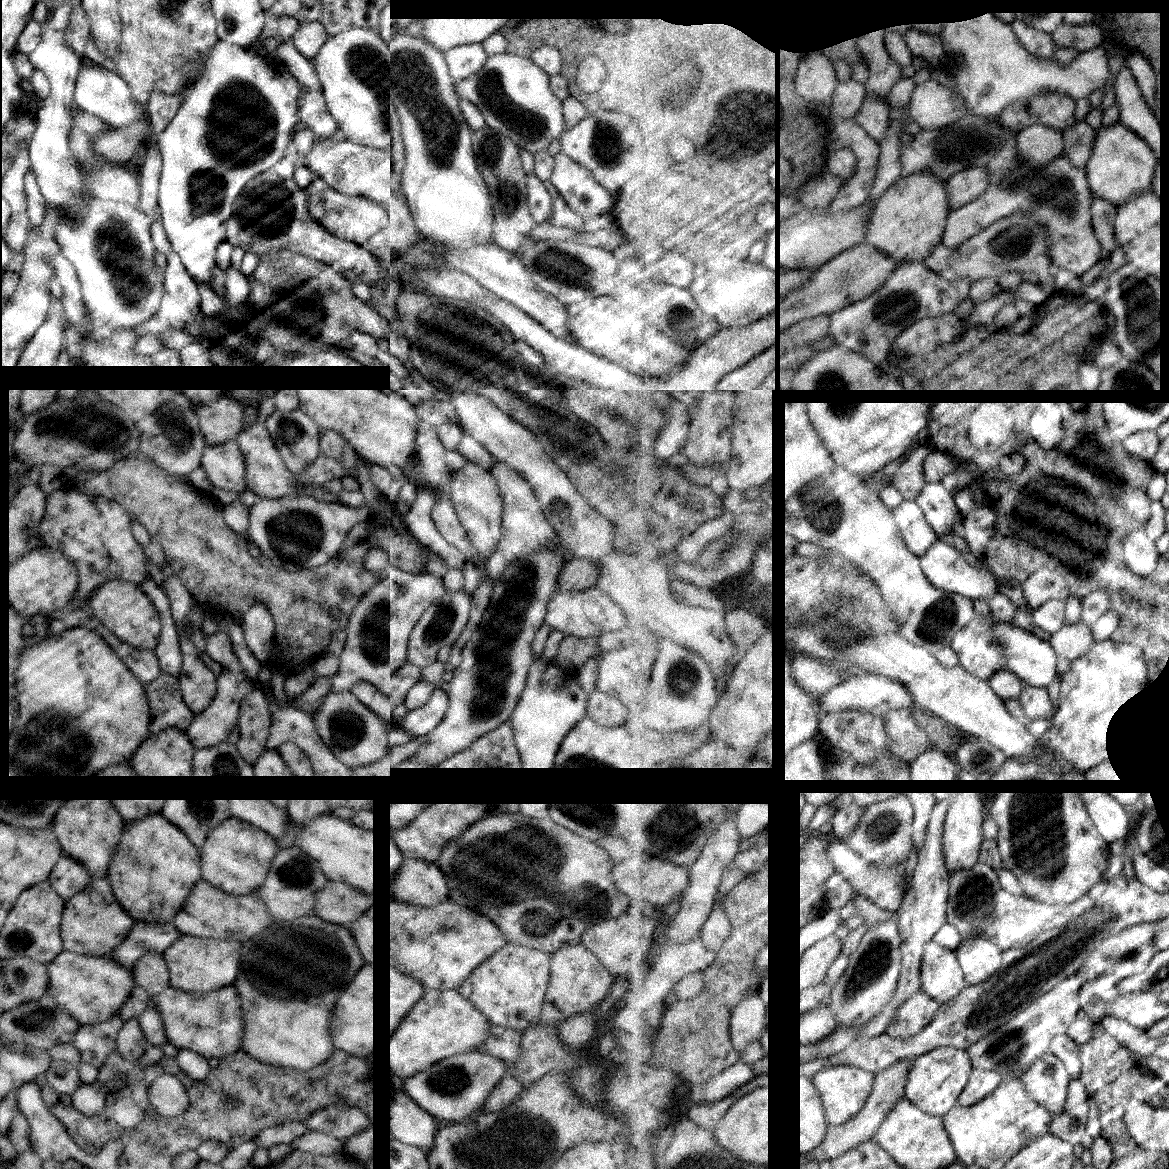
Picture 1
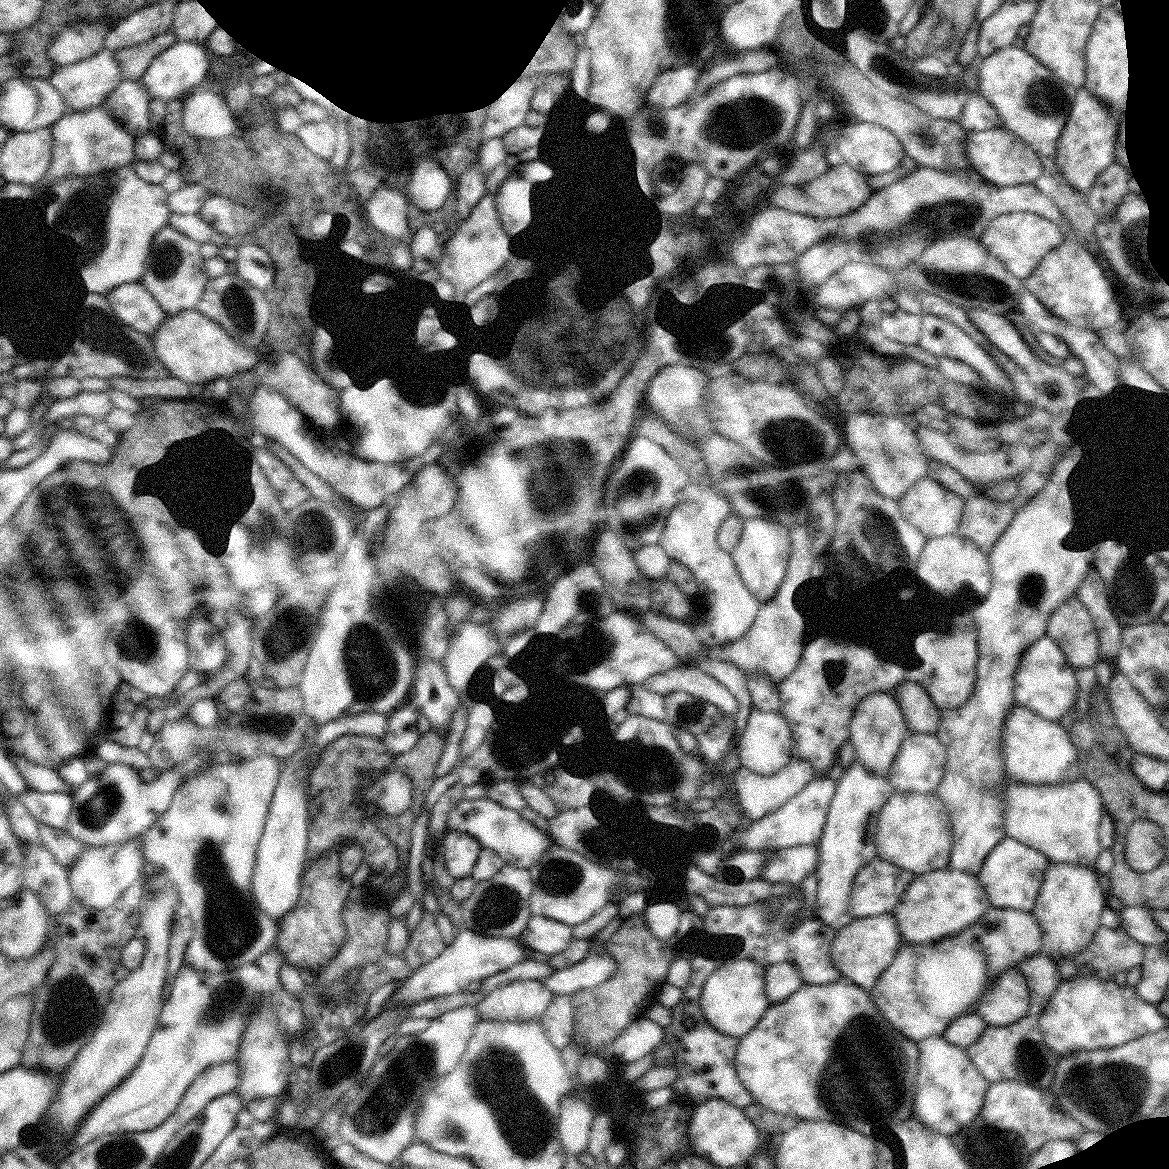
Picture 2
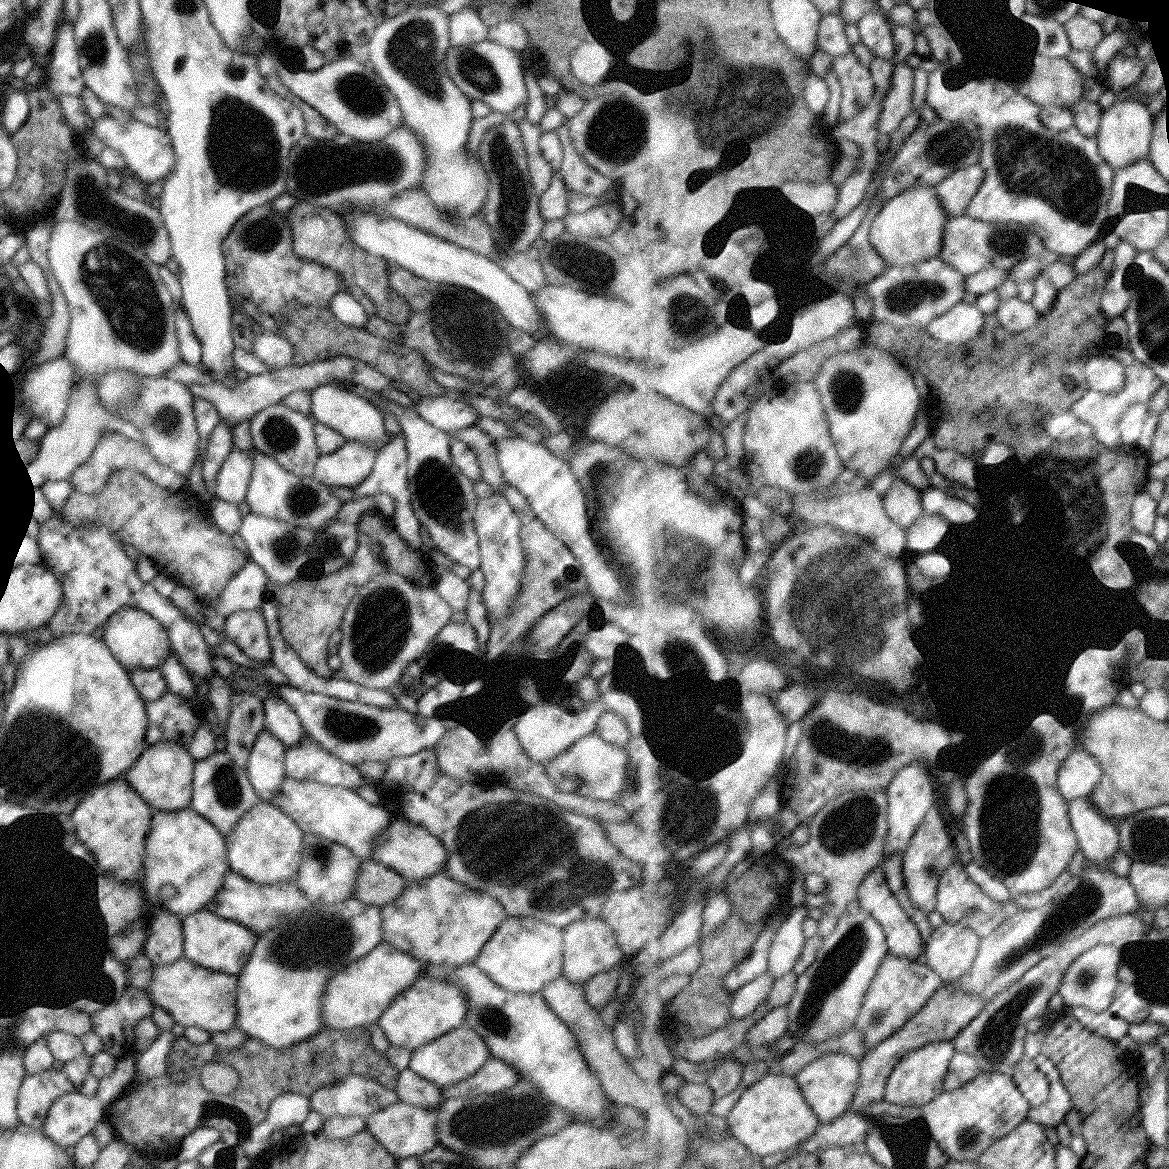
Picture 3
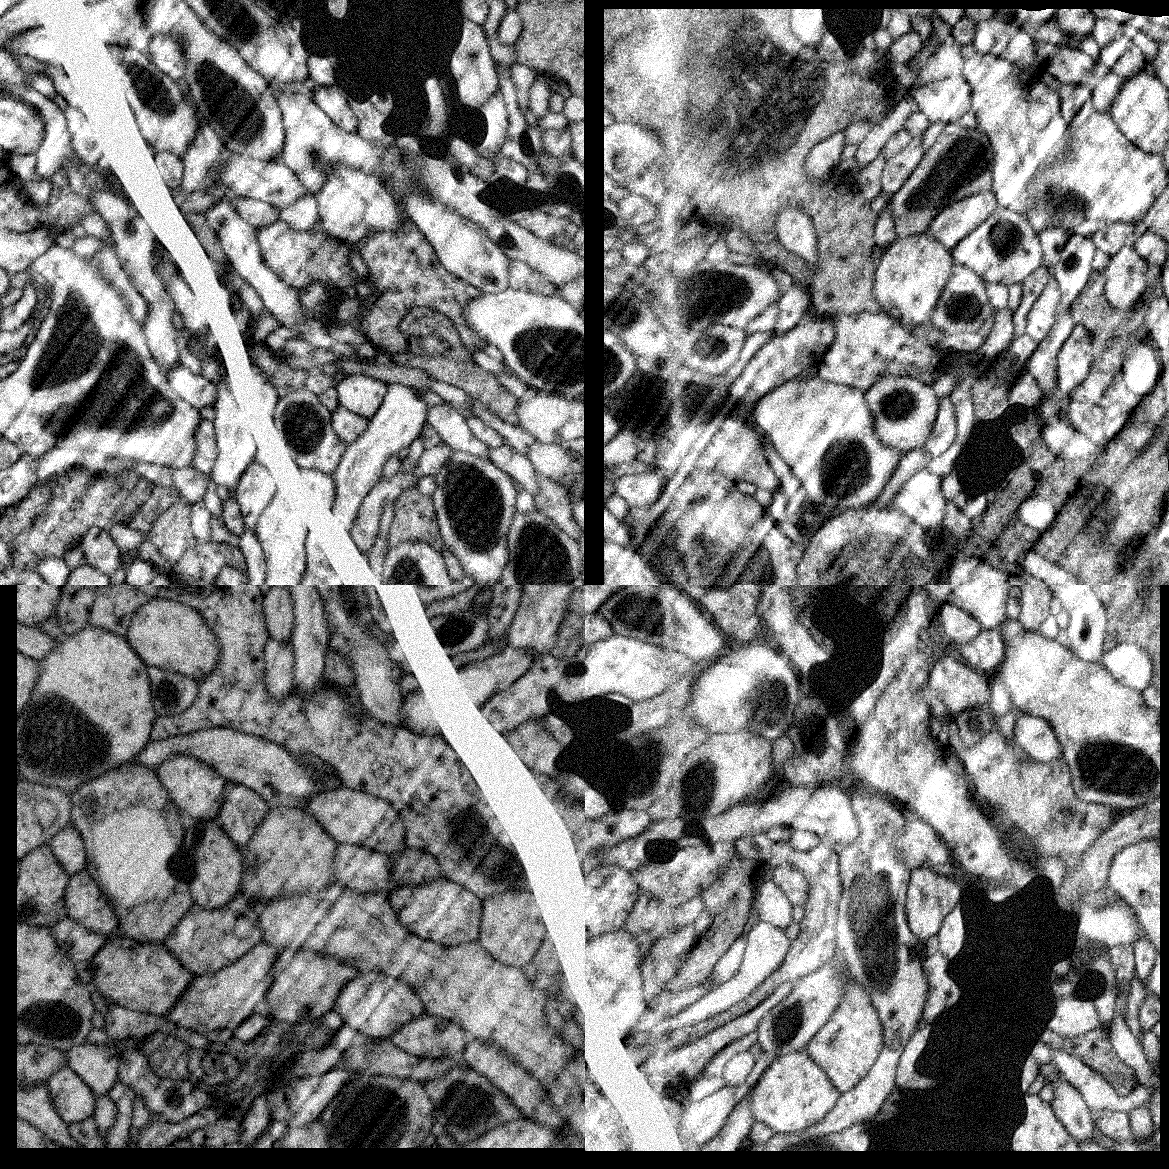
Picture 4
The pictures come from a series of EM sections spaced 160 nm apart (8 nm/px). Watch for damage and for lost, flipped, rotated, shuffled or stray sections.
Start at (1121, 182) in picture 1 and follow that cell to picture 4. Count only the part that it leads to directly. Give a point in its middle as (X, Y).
(1144, 112)

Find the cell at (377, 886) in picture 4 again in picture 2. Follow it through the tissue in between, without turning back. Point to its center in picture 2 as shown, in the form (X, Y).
(919, 767)

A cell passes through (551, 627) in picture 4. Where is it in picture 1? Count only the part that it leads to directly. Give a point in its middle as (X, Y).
(476, 496)

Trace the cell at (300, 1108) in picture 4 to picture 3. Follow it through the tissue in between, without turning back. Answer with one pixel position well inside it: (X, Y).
(353, 1096)

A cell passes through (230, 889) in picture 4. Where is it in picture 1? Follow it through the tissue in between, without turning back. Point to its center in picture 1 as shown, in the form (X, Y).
(154, 867)

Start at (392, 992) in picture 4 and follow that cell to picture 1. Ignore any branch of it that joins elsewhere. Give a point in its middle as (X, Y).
(442, 1023)

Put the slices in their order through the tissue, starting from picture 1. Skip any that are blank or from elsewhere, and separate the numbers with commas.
1, 3, 2, 4

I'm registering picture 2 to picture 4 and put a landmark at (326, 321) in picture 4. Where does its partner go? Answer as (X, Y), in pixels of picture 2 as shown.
(386, 899)

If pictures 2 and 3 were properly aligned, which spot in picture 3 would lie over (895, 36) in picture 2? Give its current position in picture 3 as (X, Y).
(1059, 999)

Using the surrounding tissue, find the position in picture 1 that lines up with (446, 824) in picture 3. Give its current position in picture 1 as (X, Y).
(434, 848)

